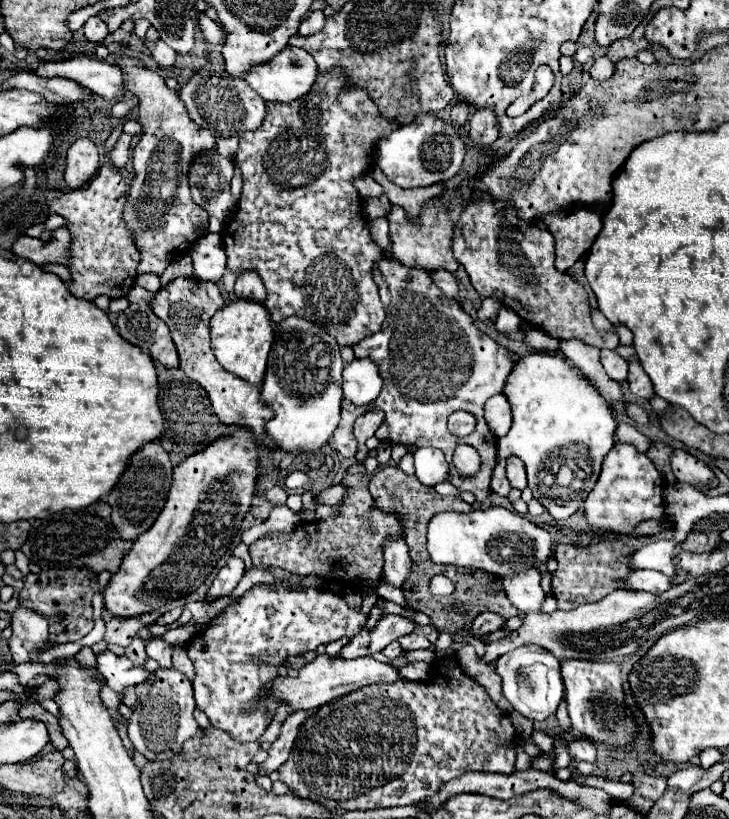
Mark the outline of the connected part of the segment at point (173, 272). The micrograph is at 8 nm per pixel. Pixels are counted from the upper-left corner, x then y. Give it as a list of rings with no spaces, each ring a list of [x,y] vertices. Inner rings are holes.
[[[188,253],[176,257],[176,261],[172,261],[168,265],[168,269],[162,273],[162,285],[168,285],[168,281],[174,281],[176,277],[194,277],[194,269],[192,269],[192,259],[188,257]]]

